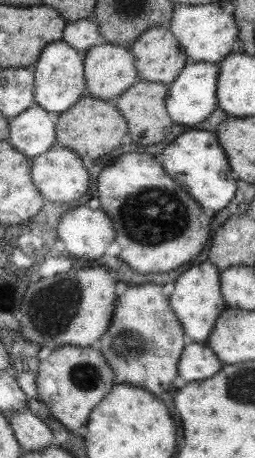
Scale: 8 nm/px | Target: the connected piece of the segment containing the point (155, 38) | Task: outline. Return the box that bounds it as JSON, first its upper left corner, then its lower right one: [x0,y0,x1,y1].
[128,26,185,85]

